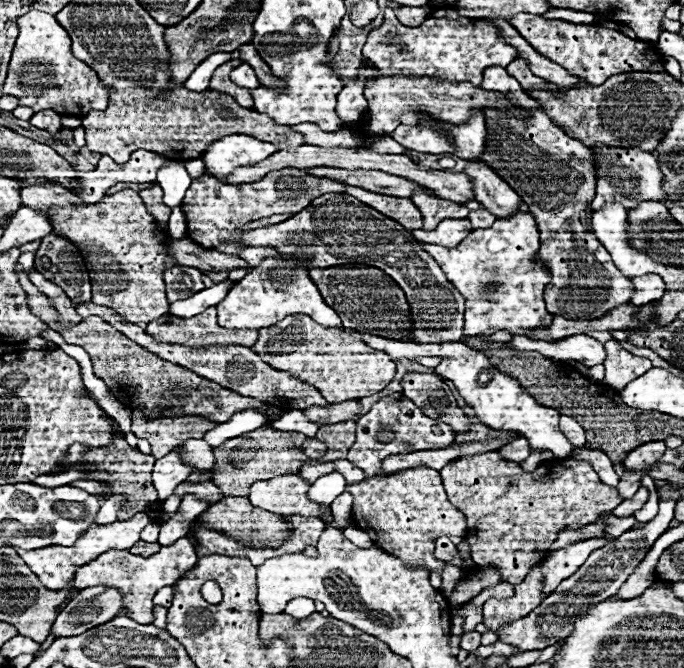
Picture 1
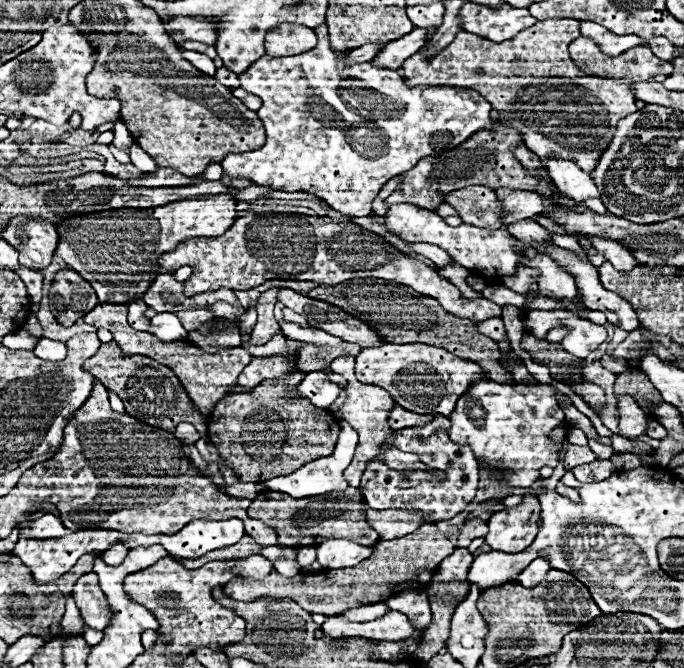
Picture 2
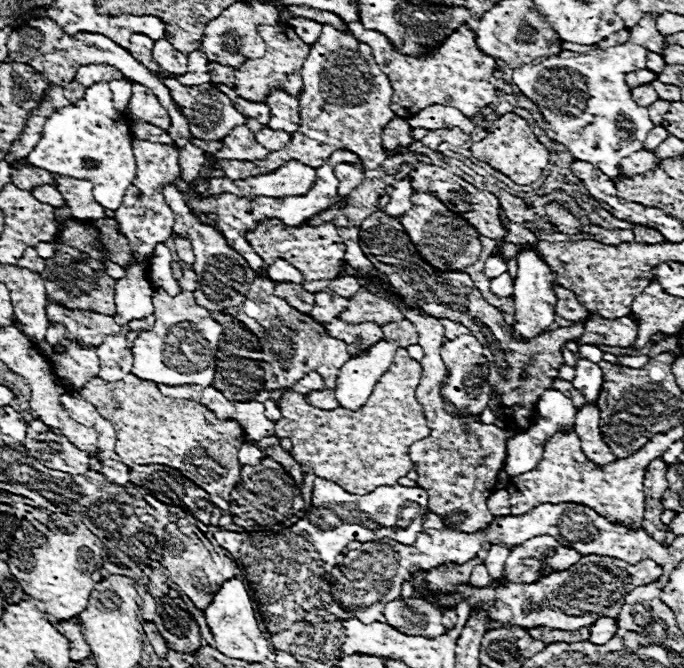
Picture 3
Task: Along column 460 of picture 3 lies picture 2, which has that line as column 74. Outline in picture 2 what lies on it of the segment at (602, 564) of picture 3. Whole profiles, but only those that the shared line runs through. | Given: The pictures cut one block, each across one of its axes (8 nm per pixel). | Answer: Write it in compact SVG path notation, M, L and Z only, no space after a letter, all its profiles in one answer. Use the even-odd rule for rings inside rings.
M94 572L82 576L72 590L72 596L82 612L84 622L92 628L102 632L110 622L110 610L106 604L106 596L98 586L98 576Z

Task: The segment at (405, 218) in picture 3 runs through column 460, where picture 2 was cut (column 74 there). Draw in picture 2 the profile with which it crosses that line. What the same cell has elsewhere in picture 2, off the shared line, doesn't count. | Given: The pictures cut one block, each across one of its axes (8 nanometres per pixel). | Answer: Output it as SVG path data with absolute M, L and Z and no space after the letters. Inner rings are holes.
M224 192L204 198L178 200L146 210L102 210L100 214L92 212L86 216L66 218L60 224L56 224L60 234L56 254L62 256L72 270L82 274L82 278L86 278L92 284L100 302L122 304L124 300L136 300L144 296L146 286L150 284L150 280L156 278L160 270L156 258L160 258L162 252L172 250L178 242L186 238L210 238L224 234L236 218L234 206L234 194ZM100 258L114 258L114 266L120 266L118 272L100 272Z

